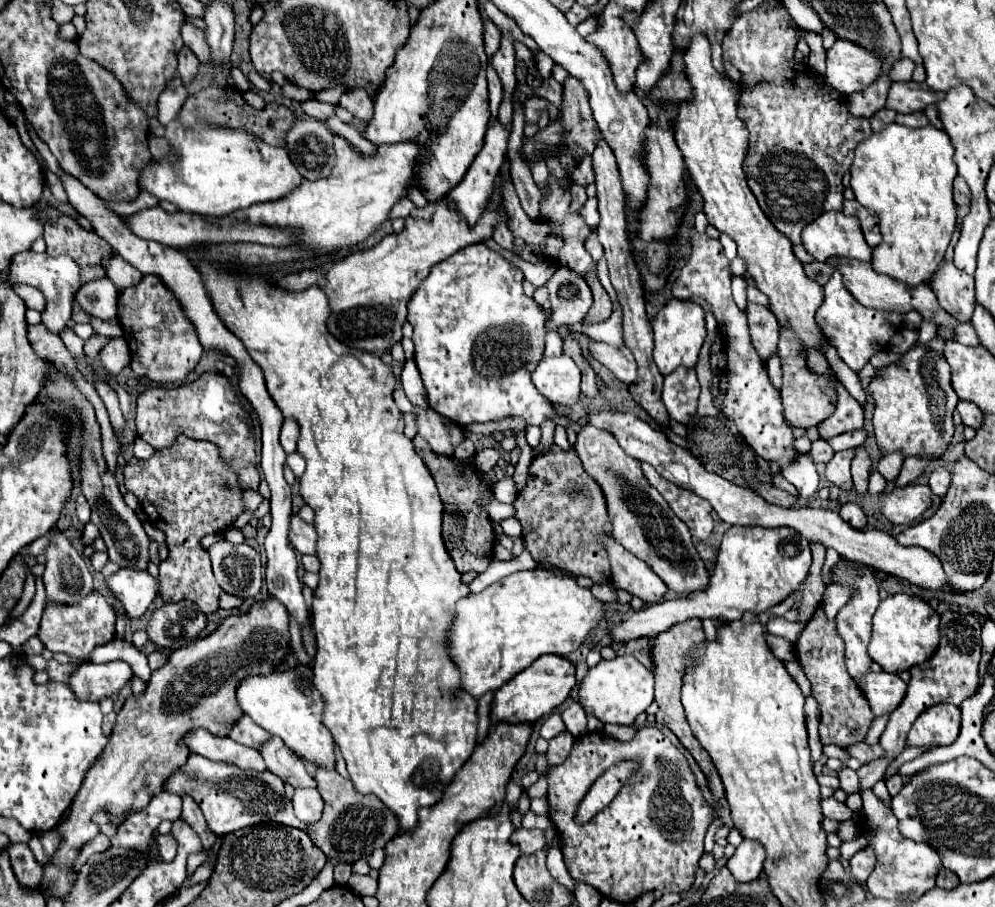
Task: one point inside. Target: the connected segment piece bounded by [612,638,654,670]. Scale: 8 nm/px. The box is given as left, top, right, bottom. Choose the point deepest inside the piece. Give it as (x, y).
(641, 648)

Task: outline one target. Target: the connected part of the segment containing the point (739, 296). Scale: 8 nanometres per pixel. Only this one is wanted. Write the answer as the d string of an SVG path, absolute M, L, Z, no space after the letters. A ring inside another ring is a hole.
M734 276L732 278L732 292L734 292L734 300L736 300L736 306L746 312L746 282L740 278L740 276Z

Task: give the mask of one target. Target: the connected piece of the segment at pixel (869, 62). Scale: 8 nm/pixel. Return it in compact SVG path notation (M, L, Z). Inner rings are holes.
M836 40L834 46L826 50L824 78L842 96L868 88L878 80L880 68L882 62L876 56L848 40Z

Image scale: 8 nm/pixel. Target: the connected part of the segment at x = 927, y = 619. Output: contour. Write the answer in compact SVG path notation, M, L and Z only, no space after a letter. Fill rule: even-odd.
M908 594L888 596L886 600L880 602L874 614L872 640L868 646L868 654L886 672L898 674L902 670L910 670L914 666L924 664L936 652L940 642L938 626L940 626L938 614L922 598L908 596Z

